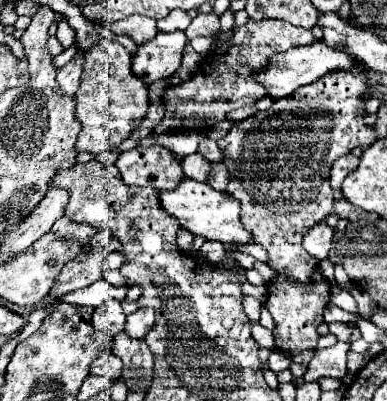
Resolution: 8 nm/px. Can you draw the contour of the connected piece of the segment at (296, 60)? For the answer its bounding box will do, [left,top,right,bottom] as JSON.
[259,41,369,99]

